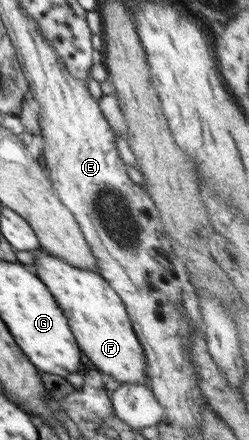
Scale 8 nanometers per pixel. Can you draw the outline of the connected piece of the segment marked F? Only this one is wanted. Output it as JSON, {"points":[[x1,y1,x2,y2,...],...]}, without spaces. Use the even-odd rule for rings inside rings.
{"points":[[53,255,36,256,36,271,64,312,73,336,97,369,120,384,148,385,145,353,133,330,124,302,100,273,74,267]]}

